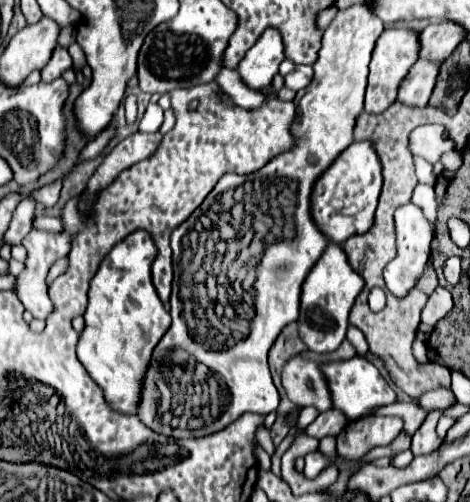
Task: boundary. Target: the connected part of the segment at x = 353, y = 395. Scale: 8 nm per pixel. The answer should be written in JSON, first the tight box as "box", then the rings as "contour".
{"box":[322,356,396,420],"contour":[[[354,356],[352,360],[344,360],[344,362],[330,362],[330,364],[324,364],[322,370],[328,378],[334,408],[344,412],[350,420],[358,420],[370,414],[376,406],[386,406],[386,404],[396,402],[396,392],[388,386],[388,382],[380,376],[380,372],[366,358]]]}

